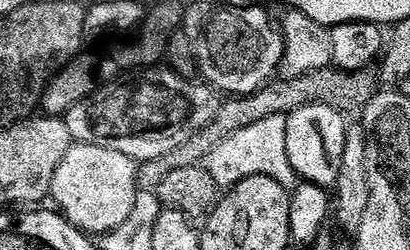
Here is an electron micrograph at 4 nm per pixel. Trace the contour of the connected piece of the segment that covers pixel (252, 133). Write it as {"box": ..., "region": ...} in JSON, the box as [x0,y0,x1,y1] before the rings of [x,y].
{"box":[203,115,299,189],"region":[[[272,115],[255,125],[247,125],[247,129],[231,133],[227,141],[211,149],[203,165],[207,173],[215,177],[218,189],[231,189],[239,181],[256,175],[271,177],[287,189],[293,189],[299,183],[299,176],[291,169],[291,161],[287,157],[287,118],[283,115]]]}

